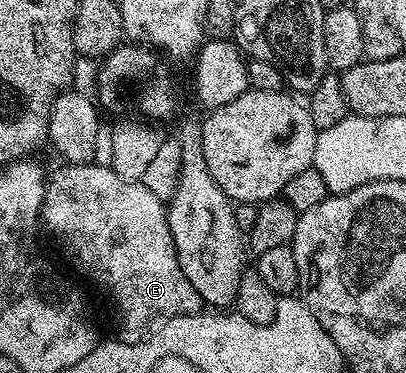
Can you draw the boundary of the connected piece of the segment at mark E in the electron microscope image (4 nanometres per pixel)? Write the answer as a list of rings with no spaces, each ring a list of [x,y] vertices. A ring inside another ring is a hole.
[[[94,161],[63,165],[56,175],[52,174],[47,180],[41,212],[42,226],[55,231],[56,237],[75,258],[76,265],[107,294],[119,318],[119,331],[123,334],[120,336],[139,337],[156,326],[155,319],[166,321],[182,315],[197,315],[204,310],[205,302],[178,263],[167,212],[164,200],[153,197],[144,183],[118,176],[111,166],[101,167]]]

